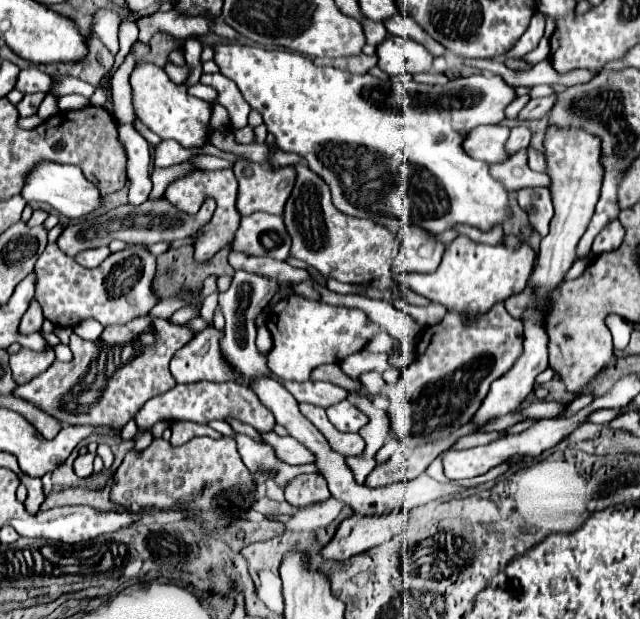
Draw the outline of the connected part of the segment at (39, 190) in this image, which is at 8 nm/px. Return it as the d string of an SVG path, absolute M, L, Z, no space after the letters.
M45 160L37 162L27 172L27 176L23 180L21 196L27 202L31 202L31 200L45 202L45 204L53 206L61 216L67 216L67 218L81 218L101 204L101 198L99 198L99 192L95 190L95 184L89 182L77 166L59 164L59 162L45 162Z

